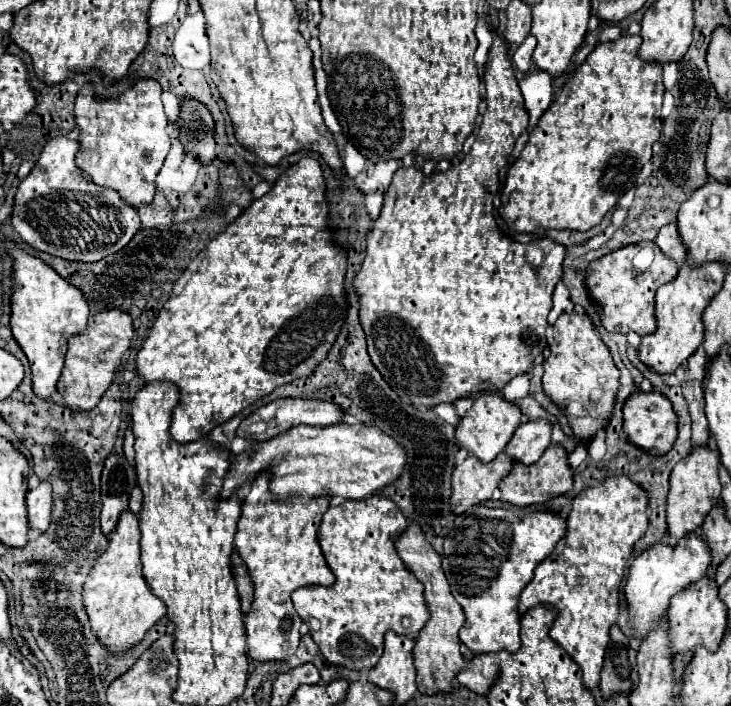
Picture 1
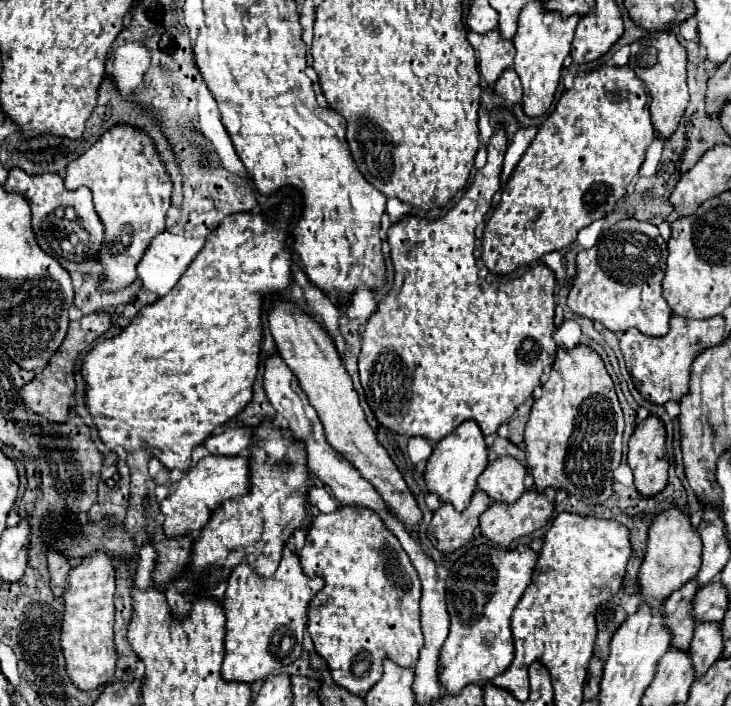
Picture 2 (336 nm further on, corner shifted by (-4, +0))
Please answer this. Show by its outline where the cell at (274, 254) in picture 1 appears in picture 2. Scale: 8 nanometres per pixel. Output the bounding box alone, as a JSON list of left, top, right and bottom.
[81,200,293,470]

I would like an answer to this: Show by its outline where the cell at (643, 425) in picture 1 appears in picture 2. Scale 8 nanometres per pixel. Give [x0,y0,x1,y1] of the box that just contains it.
[627,416,669,498]

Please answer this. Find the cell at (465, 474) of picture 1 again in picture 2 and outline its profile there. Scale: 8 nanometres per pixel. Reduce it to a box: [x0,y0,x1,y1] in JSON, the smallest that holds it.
[427,492,489,554]

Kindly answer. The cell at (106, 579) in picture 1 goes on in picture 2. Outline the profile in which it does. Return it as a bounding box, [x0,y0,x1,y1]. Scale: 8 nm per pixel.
[61,552,117,690]

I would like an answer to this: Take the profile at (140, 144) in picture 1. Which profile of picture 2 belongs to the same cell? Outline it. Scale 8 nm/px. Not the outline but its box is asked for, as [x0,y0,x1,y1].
[65,126,171,292]

